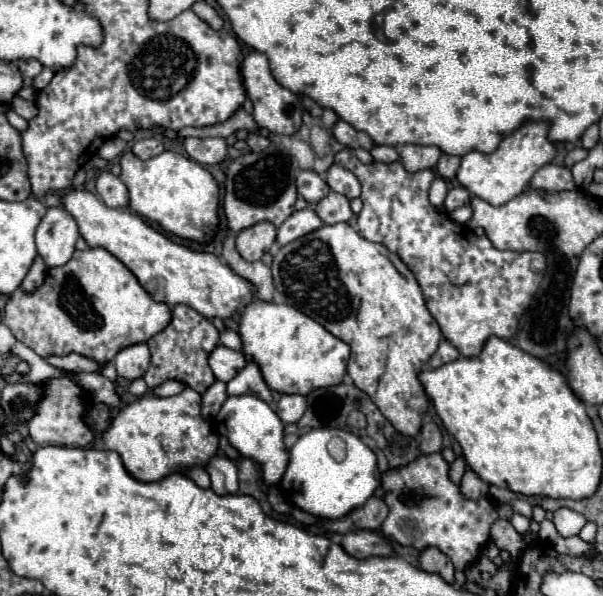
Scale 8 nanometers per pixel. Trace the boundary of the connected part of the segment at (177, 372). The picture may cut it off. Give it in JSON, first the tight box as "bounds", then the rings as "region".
{"bounds":[144,304,220,394],"region":[[[178,304],[172,308],[172,322],[168,324],[166,330],[156,334],[152,340],[146,342],[150,352],[152,352],[152,362],[148,372],[144,374],[144,380],[148,388],[156,388],[166,380],[180,380],[188,388],[196,390],[198,394],[204,394],[208,386],[216,382],[210,366],[208,366],[208,356],[210,352],[220,344],[220,332],[214,328],[214,324],[192,310],[190,306]]]}

